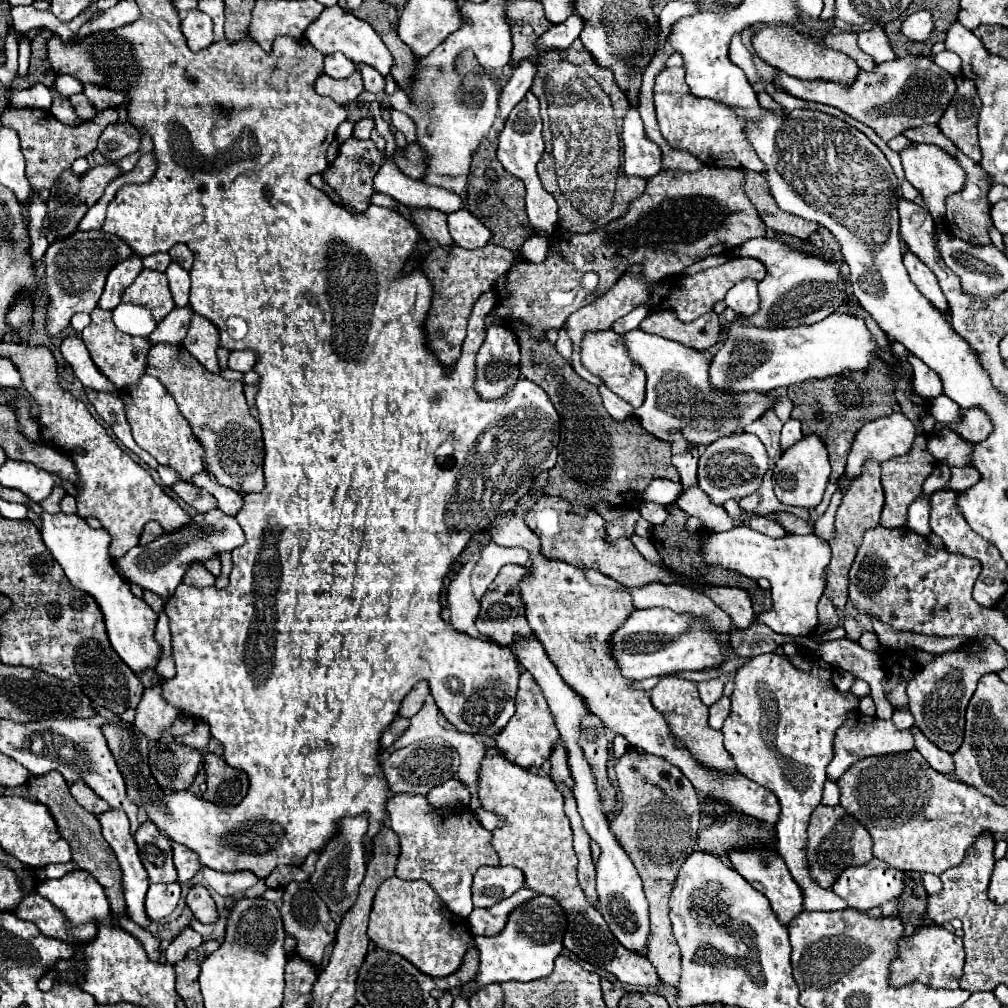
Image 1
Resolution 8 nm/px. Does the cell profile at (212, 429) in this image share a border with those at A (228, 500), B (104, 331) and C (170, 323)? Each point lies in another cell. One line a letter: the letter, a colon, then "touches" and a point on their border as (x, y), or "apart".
A: touches (223, 484)
B: touches (146, 359)
C: touches (167, 343)

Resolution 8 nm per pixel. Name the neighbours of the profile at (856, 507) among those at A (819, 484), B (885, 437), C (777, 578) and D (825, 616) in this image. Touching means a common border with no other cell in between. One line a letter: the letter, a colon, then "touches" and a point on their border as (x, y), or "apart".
A: apart
B: touches (862, 472)
C: touches (827, 567)
D: touches (831, 601)

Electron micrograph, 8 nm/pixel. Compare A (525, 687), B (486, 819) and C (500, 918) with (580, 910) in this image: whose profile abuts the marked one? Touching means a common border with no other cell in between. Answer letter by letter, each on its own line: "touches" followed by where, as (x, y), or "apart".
A: touches (512, 762)
B: touches (496, 813)
C: touches (531, 888)

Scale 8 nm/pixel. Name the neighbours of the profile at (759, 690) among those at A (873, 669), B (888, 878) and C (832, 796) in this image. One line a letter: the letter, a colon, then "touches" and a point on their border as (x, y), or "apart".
A: touches (827, 662)
B: touches (840, 897)
C: touches (823, 791)

